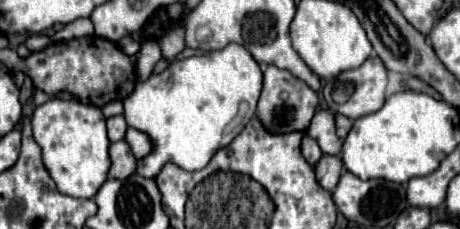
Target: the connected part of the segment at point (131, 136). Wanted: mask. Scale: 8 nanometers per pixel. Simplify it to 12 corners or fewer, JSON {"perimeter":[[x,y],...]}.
{"perimeter":[[126,131],[126,141],[136,159],[146,157],[152,145],[144,133]]}

